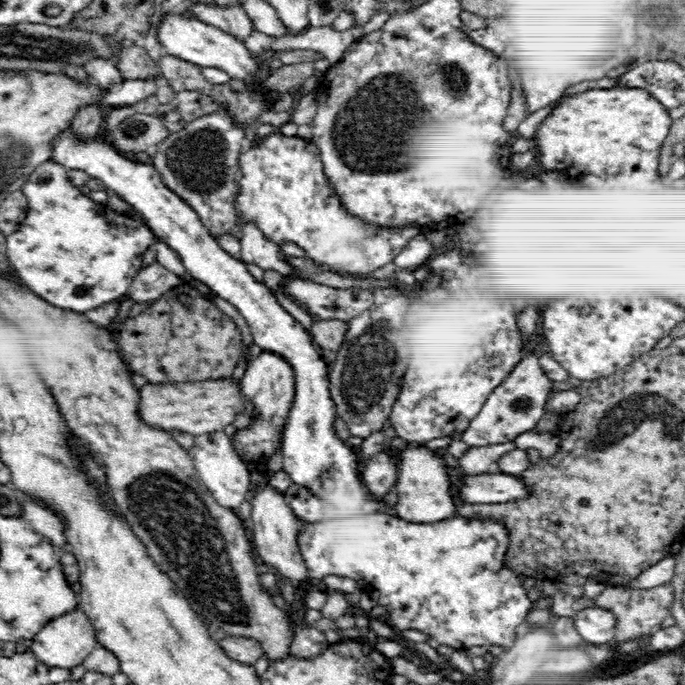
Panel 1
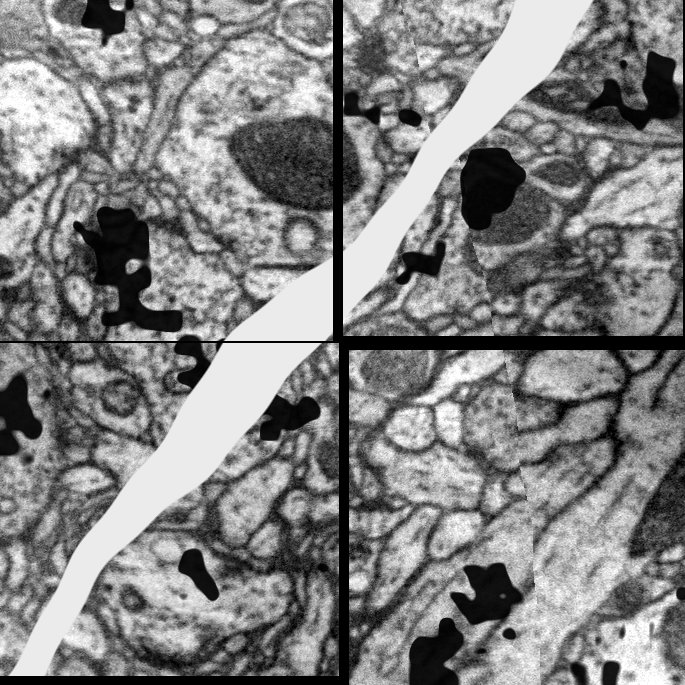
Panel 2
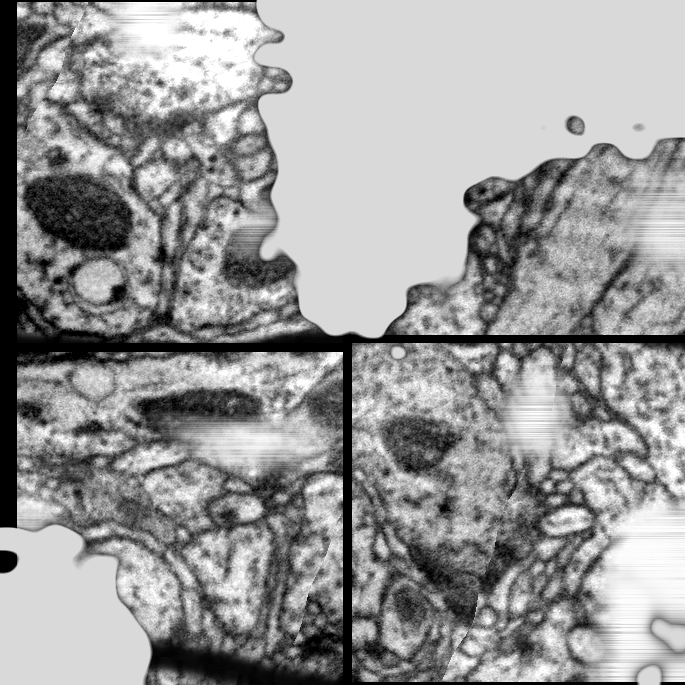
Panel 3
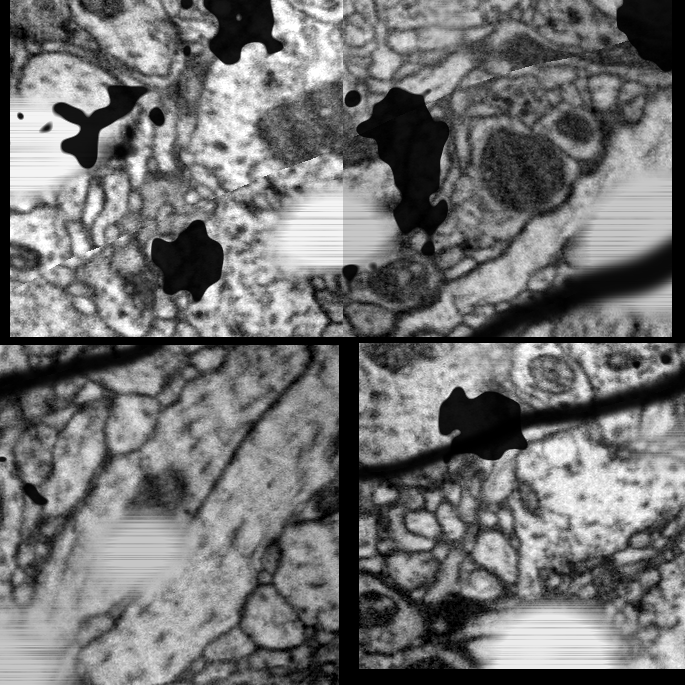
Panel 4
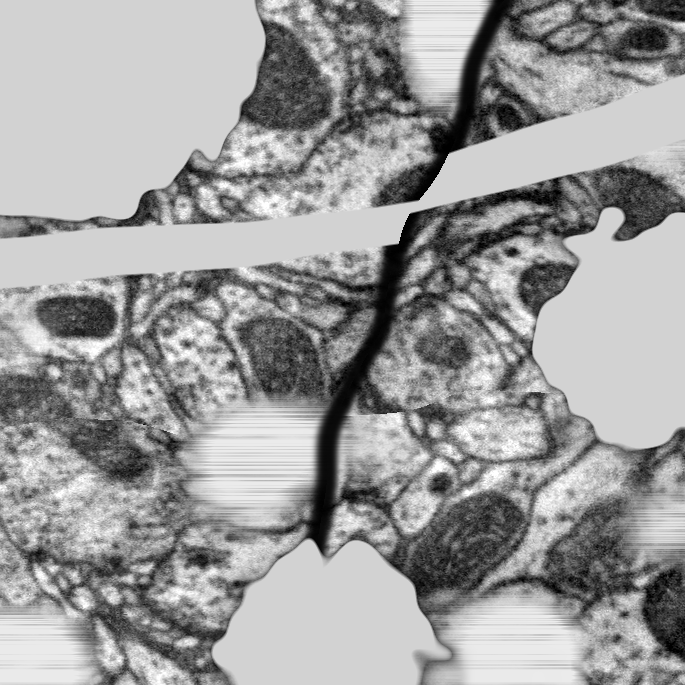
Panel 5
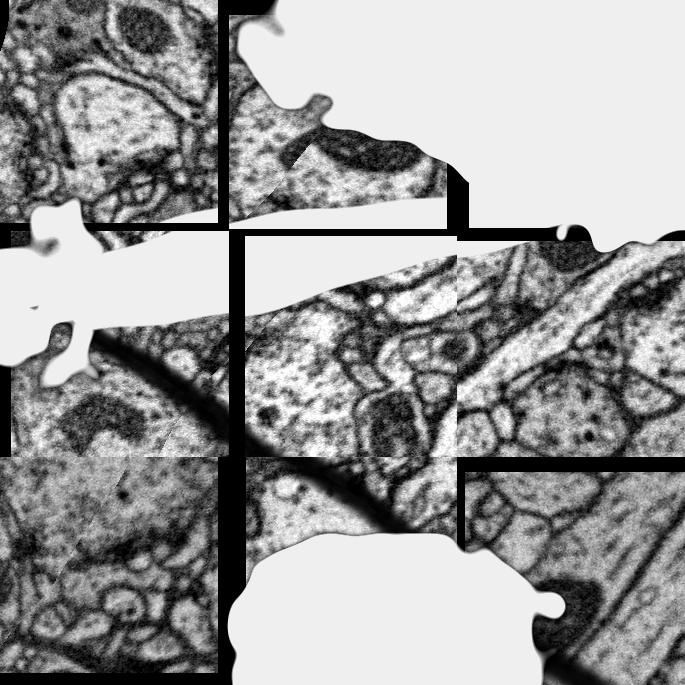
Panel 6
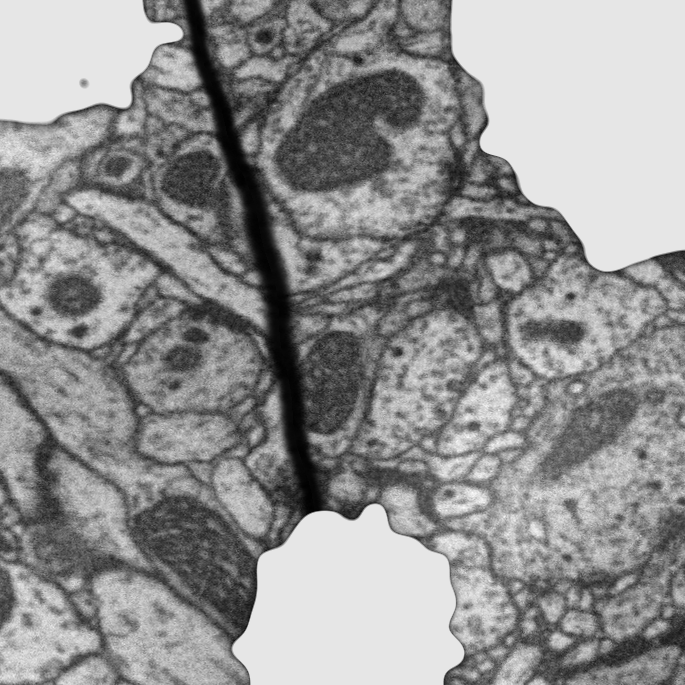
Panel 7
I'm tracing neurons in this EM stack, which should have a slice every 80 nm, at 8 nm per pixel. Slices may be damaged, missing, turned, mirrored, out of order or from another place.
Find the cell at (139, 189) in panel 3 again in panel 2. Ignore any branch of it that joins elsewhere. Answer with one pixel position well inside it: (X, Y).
(429, 97)

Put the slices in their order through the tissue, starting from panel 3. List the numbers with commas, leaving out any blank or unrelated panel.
3, 2, 4, 6, 1, 7, 5

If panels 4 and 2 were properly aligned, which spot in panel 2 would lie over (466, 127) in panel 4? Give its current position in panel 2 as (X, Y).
(456, 201)

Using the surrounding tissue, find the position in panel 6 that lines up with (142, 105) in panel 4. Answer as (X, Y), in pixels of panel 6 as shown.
(171, 126)

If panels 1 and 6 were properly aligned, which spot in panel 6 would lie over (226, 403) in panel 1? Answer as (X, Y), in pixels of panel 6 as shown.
(520, 477)

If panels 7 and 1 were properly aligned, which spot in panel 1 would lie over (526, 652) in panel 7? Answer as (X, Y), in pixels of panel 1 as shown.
(529, 646)

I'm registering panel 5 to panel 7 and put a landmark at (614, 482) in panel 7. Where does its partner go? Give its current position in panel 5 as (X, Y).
(47, 463)

